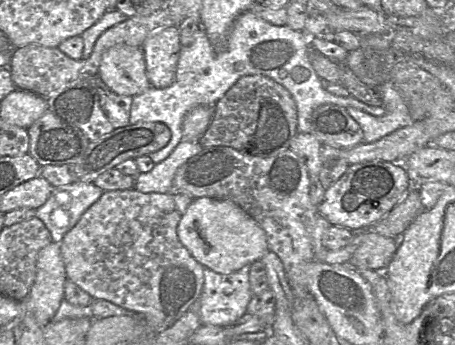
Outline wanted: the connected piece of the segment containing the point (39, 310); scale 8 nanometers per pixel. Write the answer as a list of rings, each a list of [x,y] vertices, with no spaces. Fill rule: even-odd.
[[[52,240],[39,251],[35,280],[27,296],[27,307],[41,327],[50,322],[59,309],[66,280],[59,242]]]

